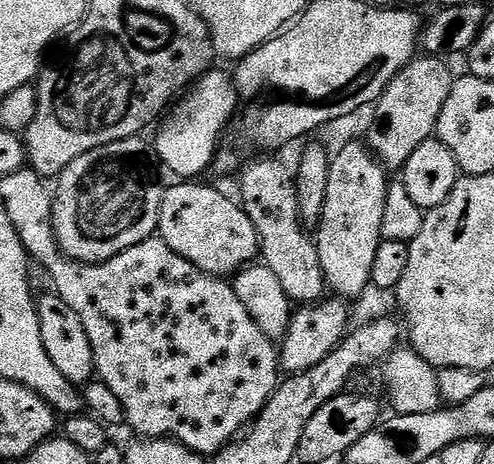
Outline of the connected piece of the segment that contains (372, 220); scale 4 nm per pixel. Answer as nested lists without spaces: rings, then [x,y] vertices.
[[[366,143],[347,144],[339,153],[331,156],[325,206],[317,225],[319,233],[314,233],[313,239],[317,246],[317,254],[321,254],[321,270],[325,274],[328,289],[336,297],[347,302],[357,299],[366,288],[372,287],[373,261],[377,255],[377,246],[384,239],[381,234],[381,217],[385,215],[385,194],[389,183],[387,176],[388,169],[379,163],[379,159]]]

